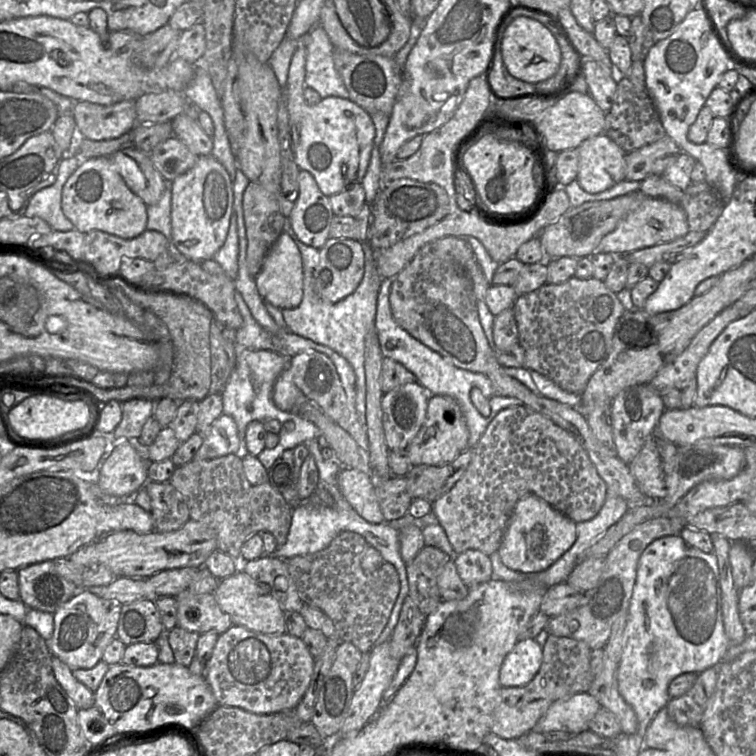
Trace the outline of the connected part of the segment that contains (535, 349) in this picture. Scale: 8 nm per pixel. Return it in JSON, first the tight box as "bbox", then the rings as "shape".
{"bbox":[514,277,626,394],"shape":[[[572,277],[561,284],[548,284],[518,296],[514,305],[519,344],[525,352],[524,368],[549,378],[562,389],[581,394],[590,378],[605,362],[612,351],[616,325],[626,312],[617,295],[607,288],[604,281]]]}

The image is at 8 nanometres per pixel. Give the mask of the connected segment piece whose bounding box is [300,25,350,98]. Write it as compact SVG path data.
M316 25L300 41L303 41L307 51L305 85L315 89L322 98L330 96L349 98L349 91L335 66L333 59L334 46L325 30L320 25Z

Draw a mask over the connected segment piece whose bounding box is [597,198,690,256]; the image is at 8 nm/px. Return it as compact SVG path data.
M646 198L636 209L629 212L612 232L603 237L597 251L622 256L639 249L674 241L689 231L687 216L681 205L662 198Z

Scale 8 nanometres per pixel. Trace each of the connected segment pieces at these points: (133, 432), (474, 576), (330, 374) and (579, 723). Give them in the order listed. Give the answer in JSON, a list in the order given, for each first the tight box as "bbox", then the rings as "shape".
[{"bbox":[113,398,155,438],"shape":[[[133,398],[122,403],[122,419],[113,433],[116,438],[139,438],[146,421],[153,415],[155,402]]]},{"bbox":[453,550,493,587],"shape":[[[467,550],[453,557],[456,570],[467,587],[475,587],[493,578],[488,555],[478,550]]]},{"bbox":[289,352,368,451],"shape":[[[302,352],[289,358],[289,368],[295,385],[302,391],[307,399],[316,404],[327,416],[347,431],[357,442],[358,446],[368,451],[368,436],[361,426],[356,404],[349,405],[339,374],[332,360],[321,352]]]},{"bbox":[532,693,602,734],"shape":[[[577,693],[554,702],[532,731],[566,731],[580,734],[589,729],[589,723],[602,708],[590,693]]]}]

